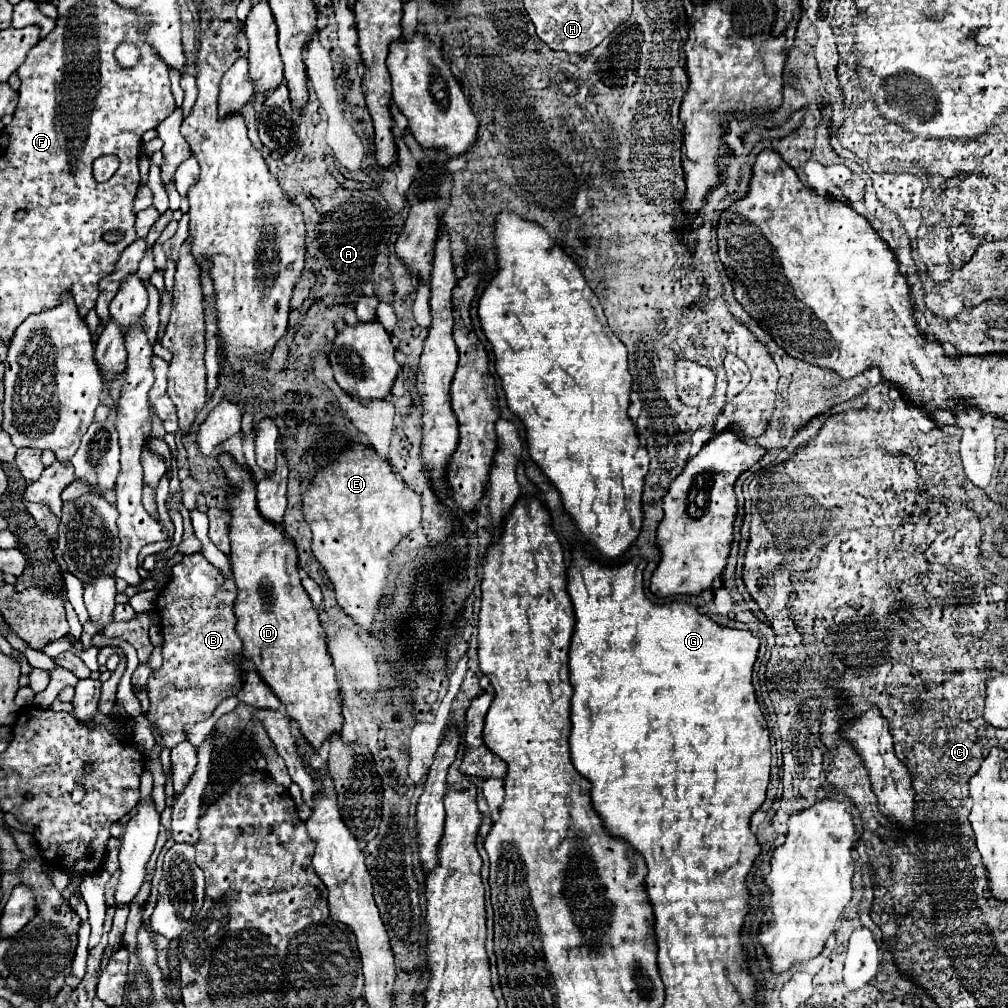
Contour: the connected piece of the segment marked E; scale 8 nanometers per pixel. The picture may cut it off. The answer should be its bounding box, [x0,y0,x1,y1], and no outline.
[304,445,420,631]

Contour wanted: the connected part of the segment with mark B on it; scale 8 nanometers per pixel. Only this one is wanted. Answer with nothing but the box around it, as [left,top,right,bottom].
[148,551,244,747]

